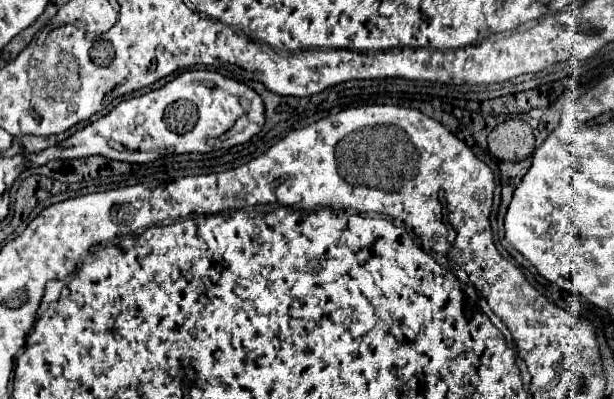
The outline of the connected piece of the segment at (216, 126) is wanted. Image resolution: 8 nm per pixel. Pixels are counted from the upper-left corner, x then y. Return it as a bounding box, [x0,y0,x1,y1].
[59,70,265,164]

